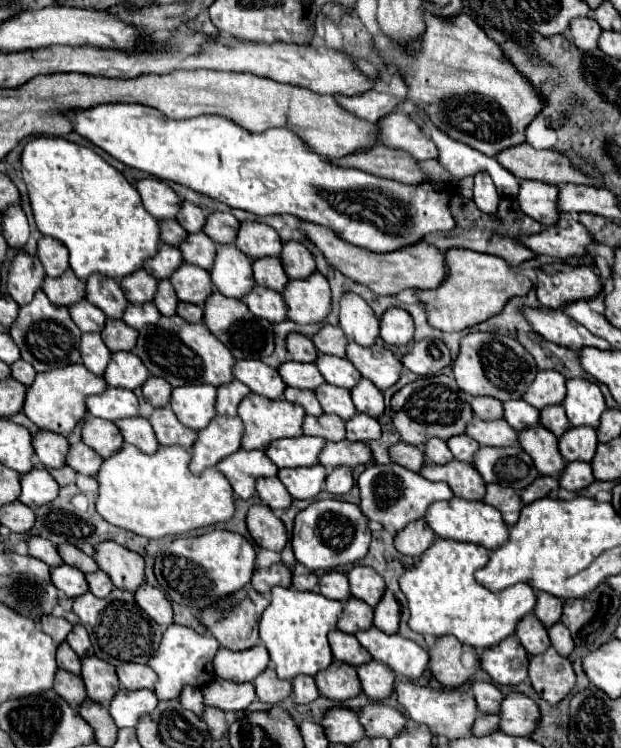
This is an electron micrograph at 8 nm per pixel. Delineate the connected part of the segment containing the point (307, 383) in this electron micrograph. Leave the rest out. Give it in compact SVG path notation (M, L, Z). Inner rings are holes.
M285 361L279 367L279 375L283 377L283 381L289 387L297 387L297 389L309 389L315 391L319 385L325 383L323 375L319 373L317 365L311 363L297 363L297 361Z

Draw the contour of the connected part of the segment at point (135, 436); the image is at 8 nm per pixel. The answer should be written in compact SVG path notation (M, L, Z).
M133 417L133 419L121 419L115 423L119 431L123 433L125 443L135 445L143 453L155 453L159 449L157 439L153 437L153 429L147 419L143 417Z

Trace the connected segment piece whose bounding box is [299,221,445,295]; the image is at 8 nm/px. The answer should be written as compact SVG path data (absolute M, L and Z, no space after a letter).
M299 221L299 229L305 231L309 241L325 255L327 263L339 269L345 277L369 287L377 295L393 295L403 289L435 289L445 277L445 259L439 249L419 241L417 245L407 245L405 249L395 249L393 253L373 253L357 245L349 245L339 239L331 229Z

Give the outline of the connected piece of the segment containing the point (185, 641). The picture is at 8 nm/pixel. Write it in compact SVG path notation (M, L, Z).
M169 625L163 633L163 641L161 641L161 649L157 651L155 657L149 659L149 667L157 673L159 681L155 685L155 695L157 699L165 701L165 699L177 699L181 695L181 689L185 685L193 685L193 687L205 687L213 681L215 673L213 673L213 657L219 651L219 643L215 637L211 635L201 635L189 627L183 625Z

